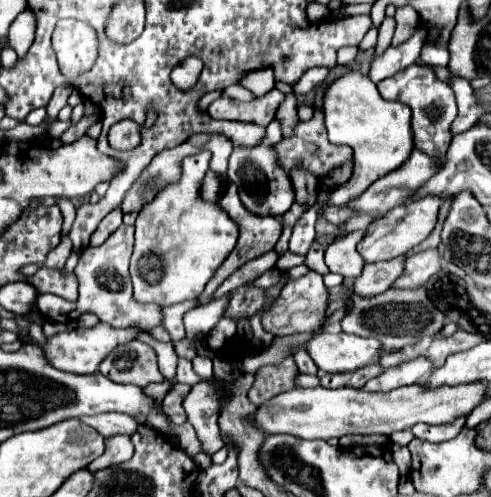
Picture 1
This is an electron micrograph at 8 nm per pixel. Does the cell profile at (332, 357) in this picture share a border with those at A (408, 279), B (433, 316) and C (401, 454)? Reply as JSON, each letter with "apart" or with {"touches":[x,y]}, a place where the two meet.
{"A":"apart","B":{"touches":[367,337]},"C":"apart"}

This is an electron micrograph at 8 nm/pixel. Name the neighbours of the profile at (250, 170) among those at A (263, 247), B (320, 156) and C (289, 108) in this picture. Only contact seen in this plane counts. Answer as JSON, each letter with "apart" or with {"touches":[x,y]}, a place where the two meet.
{"A":{"touches":[247,208]},"B":{"touches":[276,156]},"C":{"touches":[281,125]}}

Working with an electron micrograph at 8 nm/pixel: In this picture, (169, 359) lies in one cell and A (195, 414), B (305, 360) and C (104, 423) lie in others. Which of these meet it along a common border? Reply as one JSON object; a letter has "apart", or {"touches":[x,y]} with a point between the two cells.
{"A":"apart","B":"apart","C":"apart"}

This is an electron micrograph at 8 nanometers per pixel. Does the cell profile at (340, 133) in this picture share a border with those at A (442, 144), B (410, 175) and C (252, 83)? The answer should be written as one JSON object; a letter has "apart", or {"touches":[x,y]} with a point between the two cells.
{"A":{"touches":[403,104]},"B":{"touches":[381,176]},"C":"apart"}

